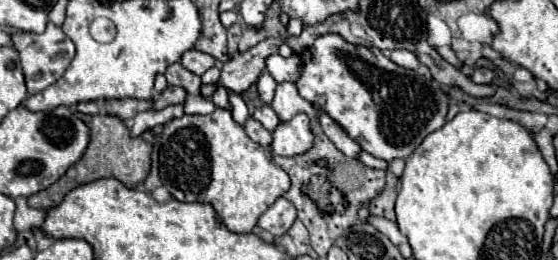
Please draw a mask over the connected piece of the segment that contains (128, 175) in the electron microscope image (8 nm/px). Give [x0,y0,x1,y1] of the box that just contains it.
[27,115,153,209]

